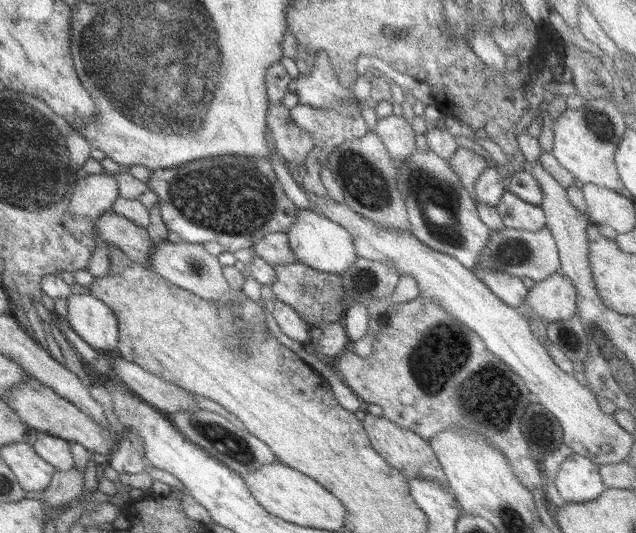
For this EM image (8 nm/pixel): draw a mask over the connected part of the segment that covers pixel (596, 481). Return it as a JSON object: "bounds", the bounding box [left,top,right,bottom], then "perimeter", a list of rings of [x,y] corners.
{"bounds":[553,453,605,503],"perimeter":[[[575,453],[558,465],[553,483],[564,503],[592,501],[605,489],[598,474],[598,465]]]}

